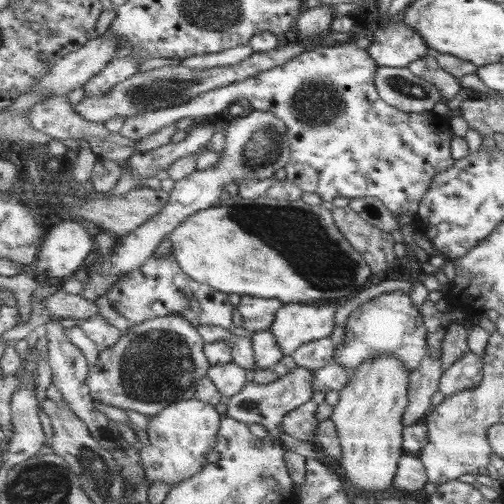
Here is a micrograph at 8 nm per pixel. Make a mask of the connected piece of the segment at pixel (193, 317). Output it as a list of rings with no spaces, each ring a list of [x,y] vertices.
[[[169,255],[151,258],[141,269],[126,272],[107,294],[110,304],[123,315],[130,325],[138,325],[146,320],[169,315],[181,315],[196,327],[201,325],[233,326],[233,307],[229,293],[221,292],[210,284],[203,284],[181,268],[177,257]]]

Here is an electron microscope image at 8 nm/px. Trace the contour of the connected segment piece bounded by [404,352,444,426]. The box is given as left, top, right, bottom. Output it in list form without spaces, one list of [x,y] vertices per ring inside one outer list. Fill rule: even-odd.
[[[431,353],[425,356],[425,360],[421,362],[420,369],[415,369],[410,377],[410,391],[409,391],[409,406],[408,410],[404,414],[404,425],[409,426],[419,422],[421,418],[427,418],[430,412],[433,410],[433,396],[435,392],[439,390],[440,387],[440,378],[443,376],[443,361],[441,354],[436,356],[431,356]]]

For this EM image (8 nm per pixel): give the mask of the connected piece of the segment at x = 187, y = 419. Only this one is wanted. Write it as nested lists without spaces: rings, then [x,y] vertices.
[[[196,398],[182,400],[151,416],[146,433],[149,445],[141,448],[139,454],[149,486],[155,482],[165,482],[174,488],[202,473],[209,464],[208,454],[215,451],[219,440],[219,412],[213,404]]]

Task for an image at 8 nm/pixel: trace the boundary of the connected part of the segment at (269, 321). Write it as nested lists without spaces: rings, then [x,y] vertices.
[[[242,295],[236,309],[242,315],[242,327],[255,334],[272,328],[277,311],[284,306],[284,303],[274,298]]]

